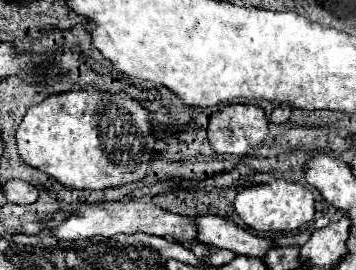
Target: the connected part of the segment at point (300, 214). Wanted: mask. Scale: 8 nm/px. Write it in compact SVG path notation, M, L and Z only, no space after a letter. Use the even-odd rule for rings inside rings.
M272 180L270 184L256 184L254 188L240 188L234 200L234 208L238 216L256 230L258 234L268 234L268 232L294 232L304 228L312 218L314 218L314 194L296 182L286 182L286 180Z

